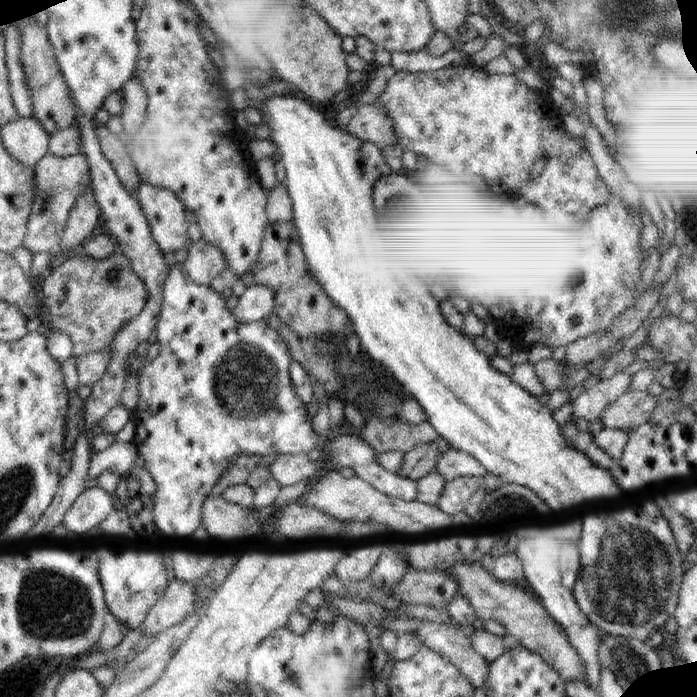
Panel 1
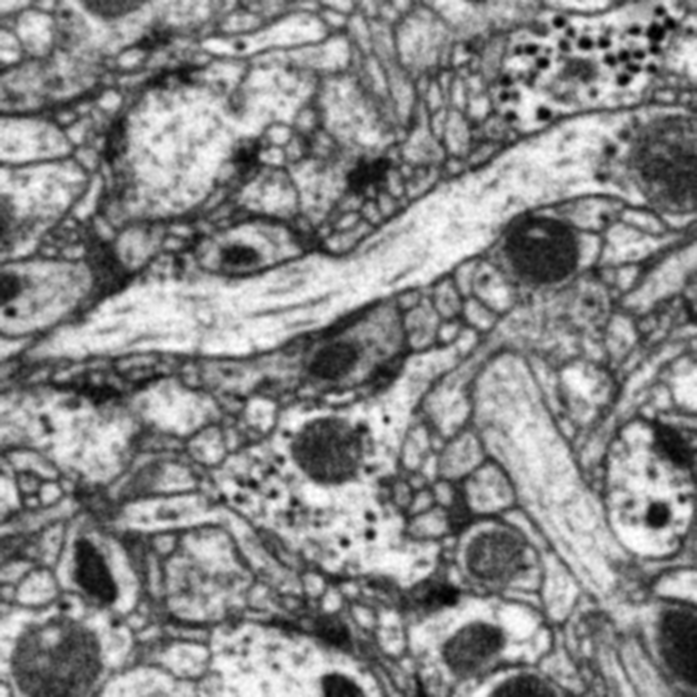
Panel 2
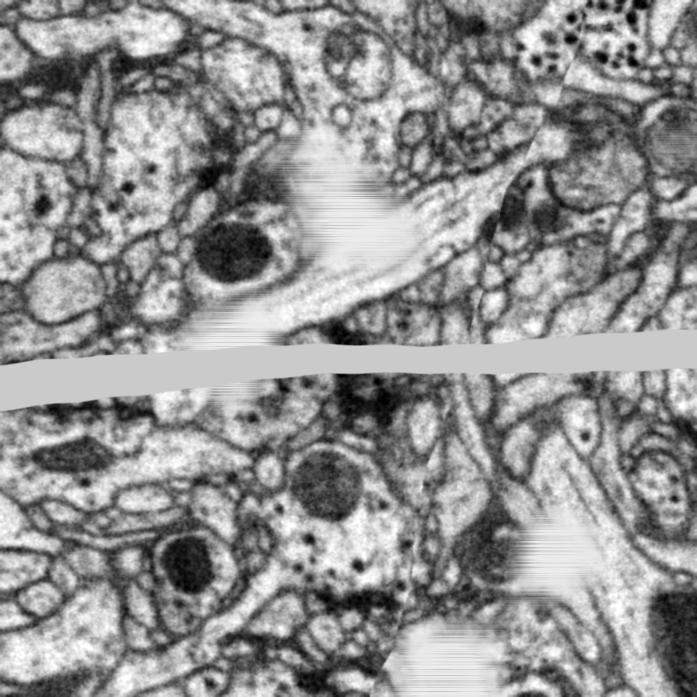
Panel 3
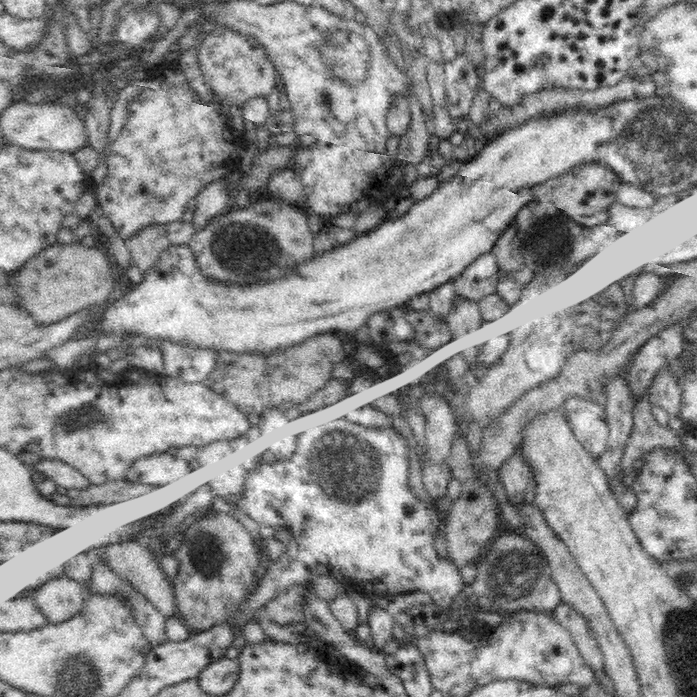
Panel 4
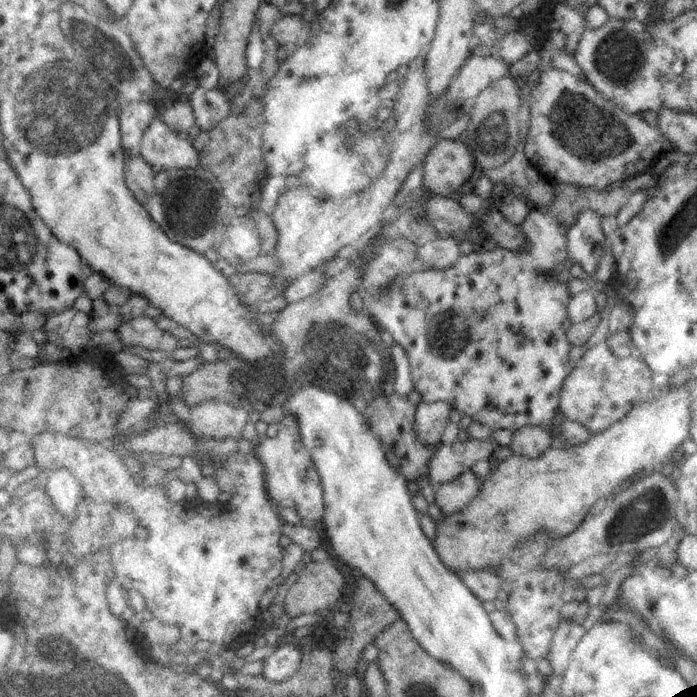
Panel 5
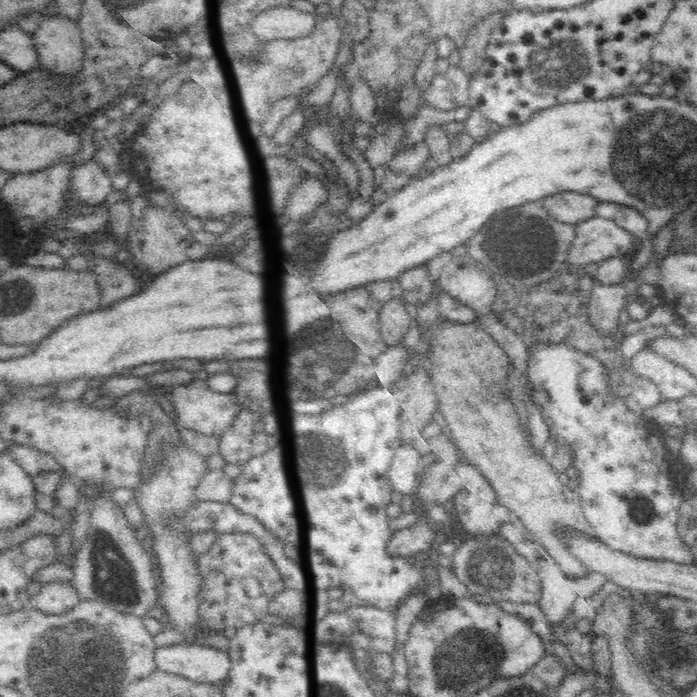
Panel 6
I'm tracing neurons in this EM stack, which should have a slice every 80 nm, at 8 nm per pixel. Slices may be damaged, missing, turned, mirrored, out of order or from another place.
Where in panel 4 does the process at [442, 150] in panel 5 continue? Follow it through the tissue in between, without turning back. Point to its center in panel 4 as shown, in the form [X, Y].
[516, 477]

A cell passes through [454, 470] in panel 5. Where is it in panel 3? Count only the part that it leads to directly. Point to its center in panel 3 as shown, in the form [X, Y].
[211, 507]

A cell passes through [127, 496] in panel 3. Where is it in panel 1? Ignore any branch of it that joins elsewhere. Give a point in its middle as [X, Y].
[165, 216]

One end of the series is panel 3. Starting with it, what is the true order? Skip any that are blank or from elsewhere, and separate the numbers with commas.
3, 4, 1, 2, 6, 5

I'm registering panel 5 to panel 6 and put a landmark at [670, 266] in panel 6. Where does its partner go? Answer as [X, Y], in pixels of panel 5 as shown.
[157, 63]

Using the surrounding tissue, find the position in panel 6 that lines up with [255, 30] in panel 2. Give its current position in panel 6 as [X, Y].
[228, 25]

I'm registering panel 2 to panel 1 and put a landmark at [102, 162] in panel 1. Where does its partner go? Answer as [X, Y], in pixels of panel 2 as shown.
[83, 518]

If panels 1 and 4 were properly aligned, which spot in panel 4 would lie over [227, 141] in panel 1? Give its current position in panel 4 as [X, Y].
[114, 391]

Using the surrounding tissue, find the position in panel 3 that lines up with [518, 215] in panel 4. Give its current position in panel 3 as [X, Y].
[515, 190]

